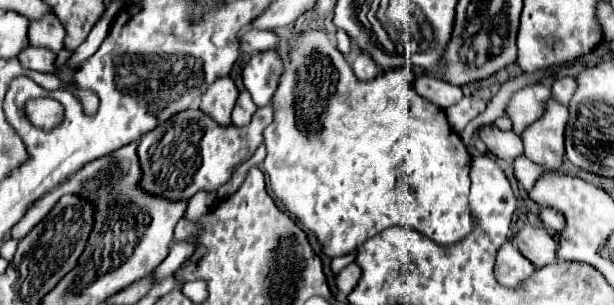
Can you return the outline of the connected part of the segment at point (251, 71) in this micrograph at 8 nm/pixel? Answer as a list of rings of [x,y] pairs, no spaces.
[[[278,50],[254,52],[252,58],[244,66],[244,86],[250,92],[256,106],[270,104],[274,90],[278,88],[282,70],[286,70],[286,62]]]

